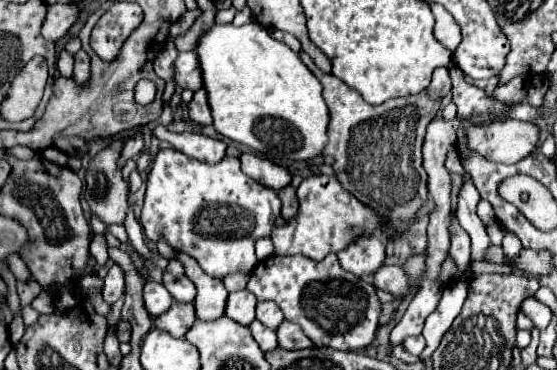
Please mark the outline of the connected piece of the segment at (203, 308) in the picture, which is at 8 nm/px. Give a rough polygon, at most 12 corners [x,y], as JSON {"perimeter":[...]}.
{"perimeter":[[158,239],[158,253],[178,257],[198,289],[196,315],[214,321],[224,315],[228,291],[186,253],[174,255]]}

